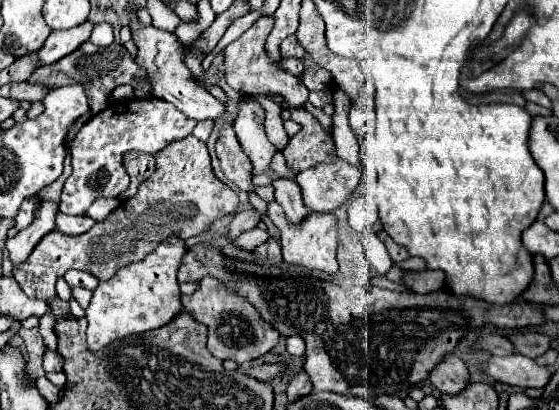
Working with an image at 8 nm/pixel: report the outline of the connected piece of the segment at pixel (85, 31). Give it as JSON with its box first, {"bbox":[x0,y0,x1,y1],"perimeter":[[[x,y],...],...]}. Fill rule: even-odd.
{"bbox":[39,21,93,65],"perimeter":[[[85,21],[83,25],[77,25],[73,29],[61,29],[61,31],[51,31],[49,39],[45,41],[45,45],[39,51],[39,59],[41,65],[49,65],[59,61],[61,57],[73,53],[81,43],[85,43],[89,39],[93,31],[93,23]]]}

